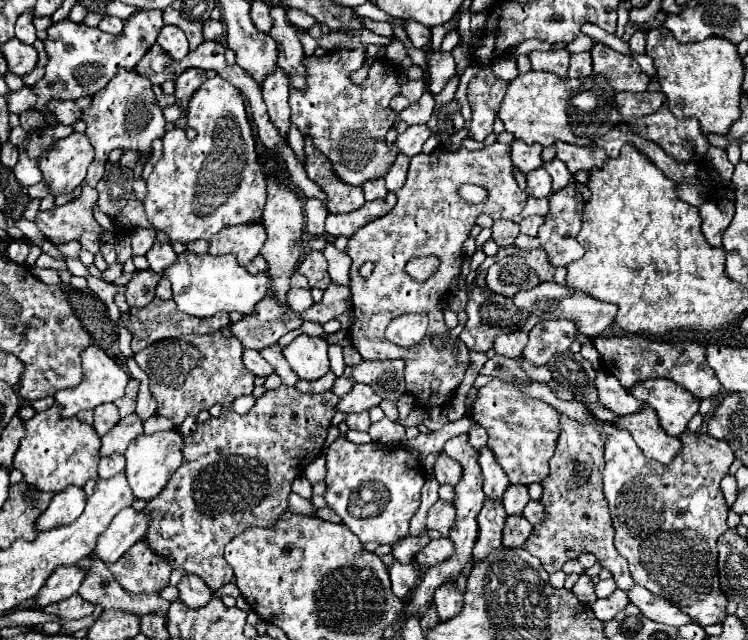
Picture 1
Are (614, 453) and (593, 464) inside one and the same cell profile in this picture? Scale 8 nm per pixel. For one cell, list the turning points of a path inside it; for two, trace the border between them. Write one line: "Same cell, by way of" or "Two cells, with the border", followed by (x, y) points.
Two cells, with the border (568, 416), (583, 424), (594, 424), (607, 435), (606, 444), (604, 445), (605, 469), (603, 470), (603, 492), (607, 499), (611, 516)

